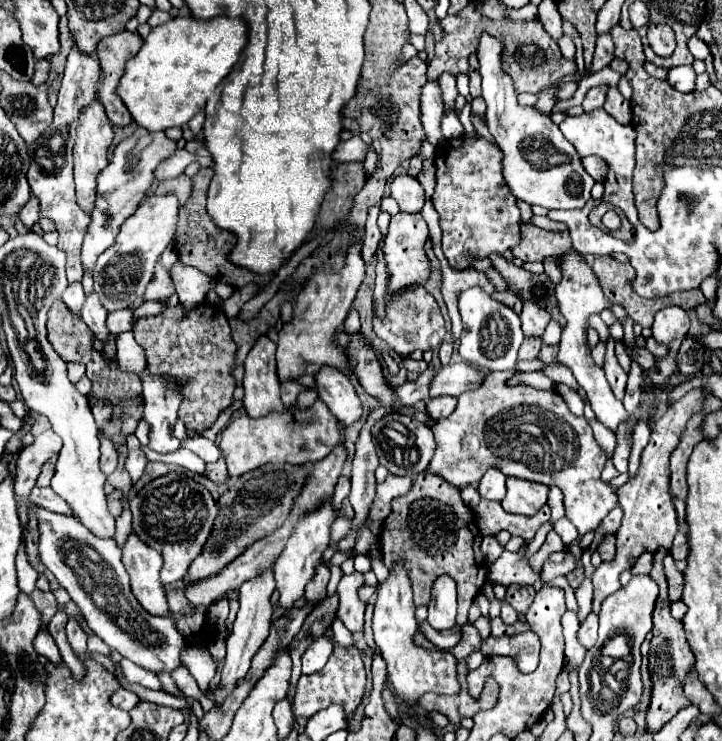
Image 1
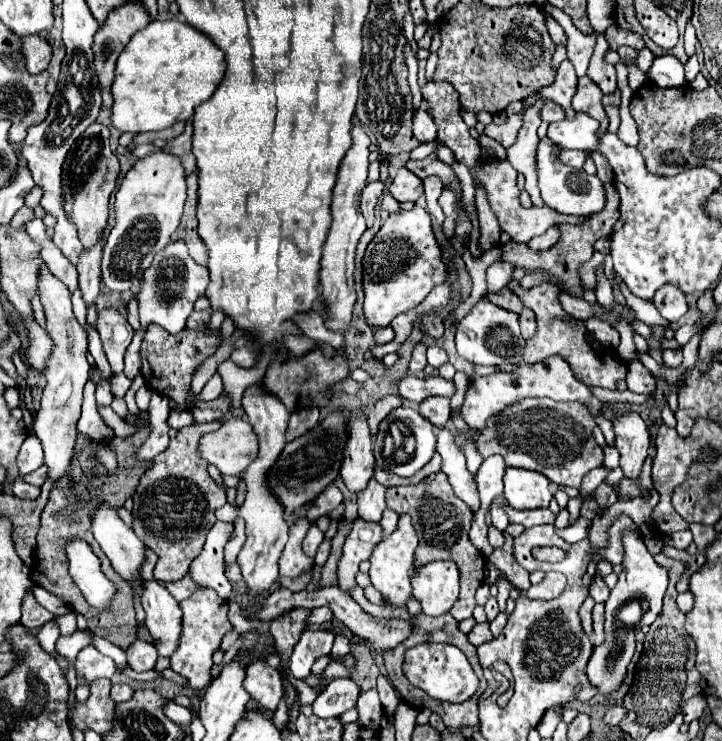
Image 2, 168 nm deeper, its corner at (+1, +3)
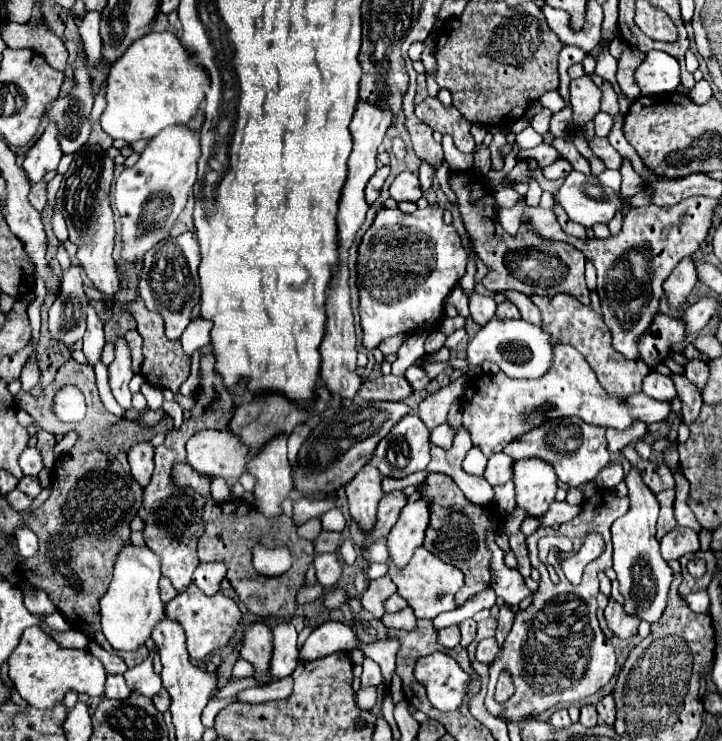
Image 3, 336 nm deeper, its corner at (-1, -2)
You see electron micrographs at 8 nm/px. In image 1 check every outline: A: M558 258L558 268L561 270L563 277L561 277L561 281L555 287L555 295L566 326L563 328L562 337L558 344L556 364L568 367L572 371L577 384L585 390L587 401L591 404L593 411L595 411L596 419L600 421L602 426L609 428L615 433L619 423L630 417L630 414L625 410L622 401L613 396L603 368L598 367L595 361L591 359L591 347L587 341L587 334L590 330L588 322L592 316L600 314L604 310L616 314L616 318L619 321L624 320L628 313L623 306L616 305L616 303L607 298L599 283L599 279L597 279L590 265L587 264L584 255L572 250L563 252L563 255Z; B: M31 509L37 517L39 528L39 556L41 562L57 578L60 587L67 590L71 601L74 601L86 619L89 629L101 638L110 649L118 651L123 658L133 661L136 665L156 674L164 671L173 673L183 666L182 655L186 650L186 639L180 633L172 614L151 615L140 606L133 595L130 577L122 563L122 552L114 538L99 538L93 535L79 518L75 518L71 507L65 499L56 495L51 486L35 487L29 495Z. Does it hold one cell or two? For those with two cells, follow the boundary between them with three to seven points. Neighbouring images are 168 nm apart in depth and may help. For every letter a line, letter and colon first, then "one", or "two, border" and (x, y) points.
A: one
B: two, border (32, 505), (37, 504), (51, 511), (73, 516)

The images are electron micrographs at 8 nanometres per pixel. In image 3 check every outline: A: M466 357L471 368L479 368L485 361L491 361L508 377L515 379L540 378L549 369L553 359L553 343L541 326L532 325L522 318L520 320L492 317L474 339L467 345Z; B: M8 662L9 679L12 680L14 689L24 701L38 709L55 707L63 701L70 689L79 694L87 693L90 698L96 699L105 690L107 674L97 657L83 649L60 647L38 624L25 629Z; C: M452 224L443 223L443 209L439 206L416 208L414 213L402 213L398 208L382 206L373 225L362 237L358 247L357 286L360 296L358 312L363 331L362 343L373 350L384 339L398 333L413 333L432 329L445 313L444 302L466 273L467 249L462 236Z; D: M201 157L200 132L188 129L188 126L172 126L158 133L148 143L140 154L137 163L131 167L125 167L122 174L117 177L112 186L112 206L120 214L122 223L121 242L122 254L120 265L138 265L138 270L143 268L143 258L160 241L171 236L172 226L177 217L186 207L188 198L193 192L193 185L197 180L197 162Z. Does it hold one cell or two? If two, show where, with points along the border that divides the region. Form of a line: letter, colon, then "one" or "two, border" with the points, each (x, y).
A: one
B: one
C: one
D: one

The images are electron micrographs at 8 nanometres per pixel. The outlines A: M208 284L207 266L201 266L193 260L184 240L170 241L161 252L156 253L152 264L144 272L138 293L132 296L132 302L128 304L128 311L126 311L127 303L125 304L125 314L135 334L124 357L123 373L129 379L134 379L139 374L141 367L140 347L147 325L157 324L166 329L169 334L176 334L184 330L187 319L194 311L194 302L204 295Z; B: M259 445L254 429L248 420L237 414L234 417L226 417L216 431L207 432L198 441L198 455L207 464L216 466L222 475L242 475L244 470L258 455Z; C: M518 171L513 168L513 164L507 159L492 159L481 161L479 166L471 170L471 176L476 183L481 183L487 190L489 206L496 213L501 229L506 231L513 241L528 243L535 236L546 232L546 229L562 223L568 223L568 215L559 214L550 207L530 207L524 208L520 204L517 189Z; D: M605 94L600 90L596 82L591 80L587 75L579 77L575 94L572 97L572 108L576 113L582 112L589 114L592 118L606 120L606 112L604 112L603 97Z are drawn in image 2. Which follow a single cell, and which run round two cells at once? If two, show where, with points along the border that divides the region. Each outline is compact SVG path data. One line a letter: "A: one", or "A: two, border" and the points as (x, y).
A: two, border (136, 295), (140, 327), (134, 331)
B: one
C: one
D: one

